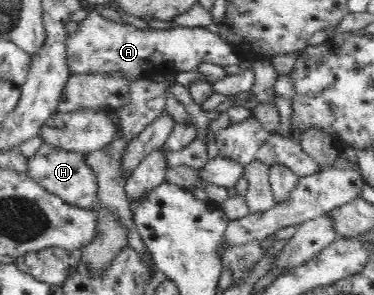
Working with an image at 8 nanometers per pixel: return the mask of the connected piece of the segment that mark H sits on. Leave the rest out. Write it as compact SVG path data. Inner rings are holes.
M41 145L27 160L27 173L37 184L59 195L65 202L82 208L93 207L98 200L98 182L95 169L87 162L87 155Z

